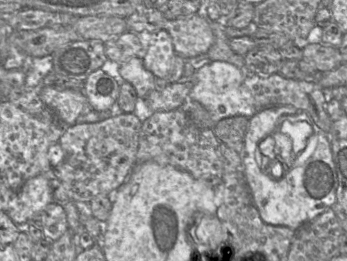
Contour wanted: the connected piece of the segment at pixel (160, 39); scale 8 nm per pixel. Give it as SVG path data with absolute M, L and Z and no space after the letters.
M161 29L152 35L143 63L156 78L165 78L173 71L176 56L170 34Z

